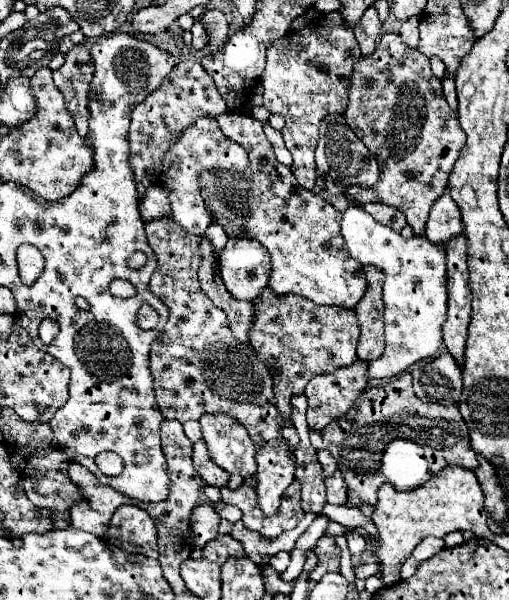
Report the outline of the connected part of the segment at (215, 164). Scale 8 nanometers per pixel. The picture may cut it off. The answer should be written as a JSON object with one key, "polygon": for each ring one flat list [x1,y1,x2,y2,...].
{"polygon":[[199,116,185,132,179,132,171,140,169,152,165,152,161,162,161,174,159,174,159,186,167,190,169,202,171,202,171,216,173,220,183,226,187,232,195,236,203,236,205,230,215,222,213,214,207,212,207,204,201,196,201,184,199,176,201,172,233,172,233,176,249,178,249,156,241,144,235,140,229,140,223,136,215,116]]}

